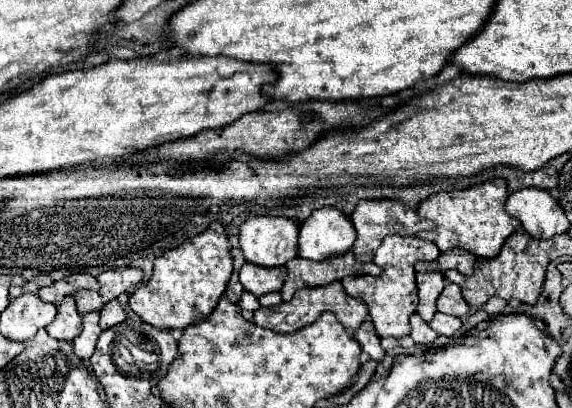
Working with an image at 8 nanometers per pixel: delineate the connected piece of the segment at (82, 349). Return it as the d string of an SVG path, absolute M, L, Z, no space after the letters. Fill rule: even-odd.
M93 311L93 313L83 315L83 331L79 337L73 339L73 351L81 361L91 359L95 345L97 345L97 339L99 339L99 333L101 333L99 313Z

